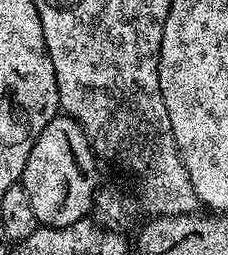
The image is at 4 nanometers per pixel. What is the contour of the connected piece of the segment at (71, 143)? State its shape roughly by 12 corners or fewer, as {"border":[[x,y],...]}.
{"border":[[58,114],[20,178],[38,225],[95,208],[98,157],[80,120]]}

